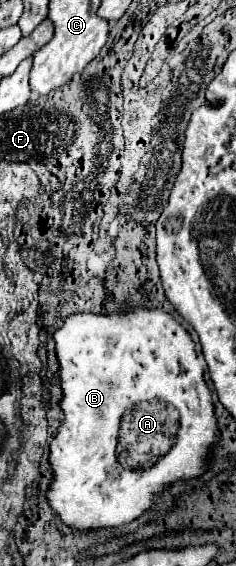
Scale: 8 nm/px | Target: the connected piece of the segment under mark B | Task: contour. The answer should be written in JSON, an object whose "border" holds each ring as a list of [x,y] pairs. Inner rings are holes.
{"border":[[[130,308],[128,312],[92,314],[76,312],[64,318],[62,326],[54,330],[54,354],[60,364],[58,378],[62,398],[58,402],[64,418],[58,426],[54,440],[50,442],[48,464],[52,480],[46,490],[46,500],[52,512],[72,530],[92,532],[110,530],[124,526],[144,512],[152,510],[158,498],[176,482],[201,481],[204,472],[211,469],[210,450],[218,444],[218,426],[212,402],[212,392],[204,380],[206,362],[201,350],[194,348],[188,330],[174,320],[168,312],[158,308]],[[162,398],[180,412],[180,430],[174,448],[162,456],[148,472],[146,470],[124,470],[114,454],[120,430],[120,418],[126,406],[132,408],[138,402]]]}

